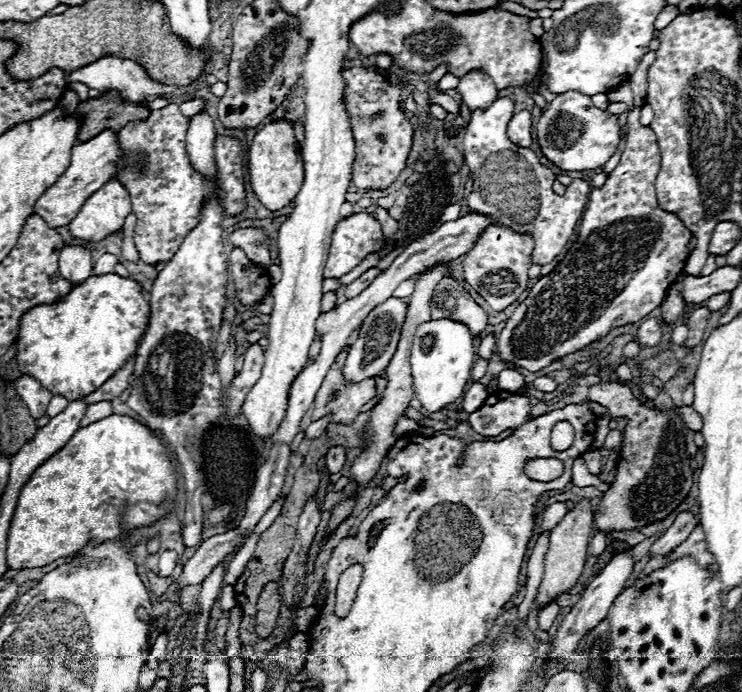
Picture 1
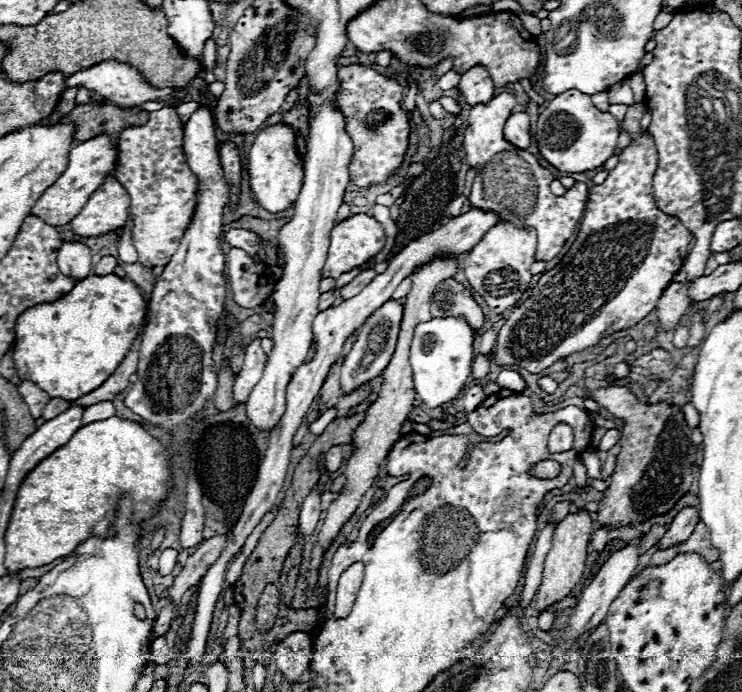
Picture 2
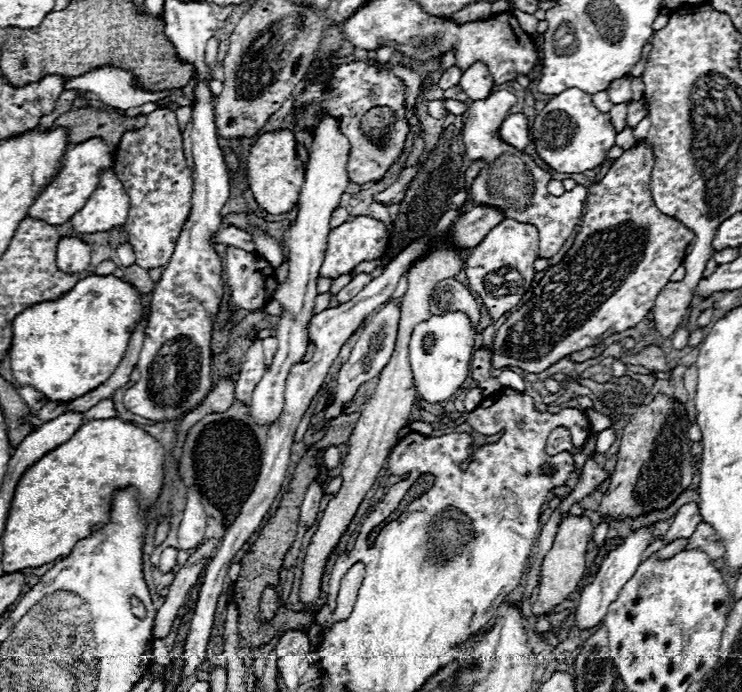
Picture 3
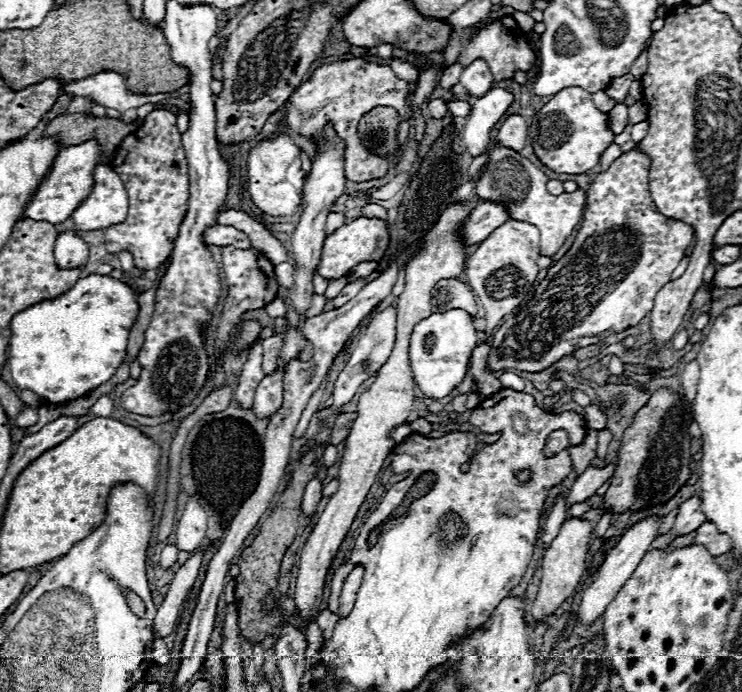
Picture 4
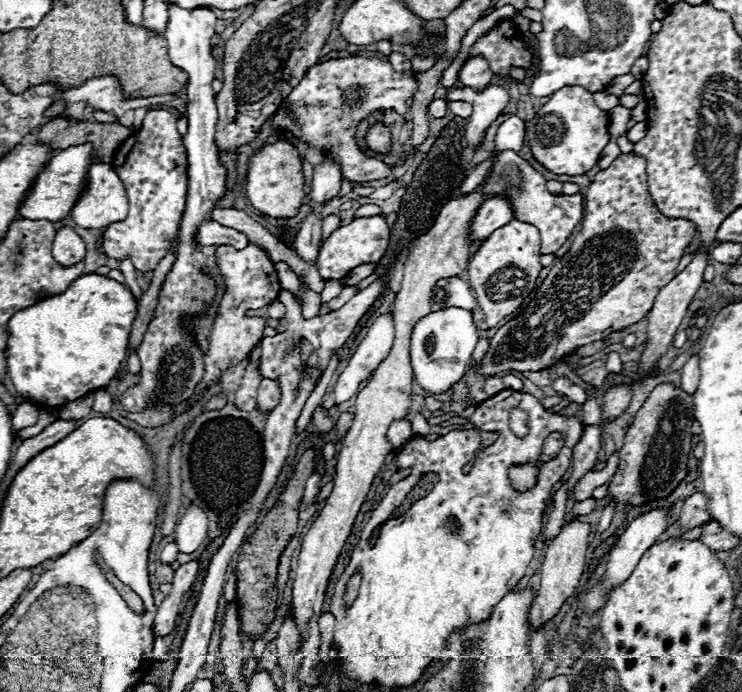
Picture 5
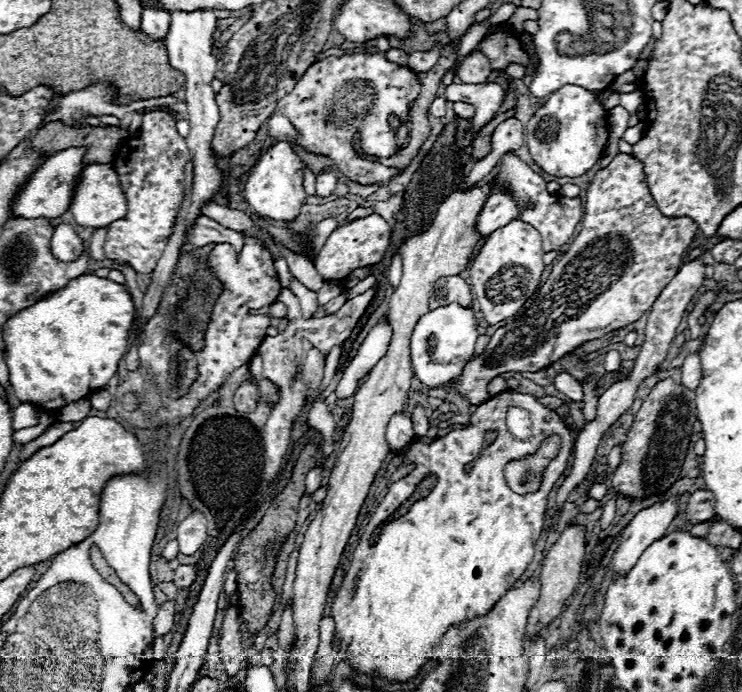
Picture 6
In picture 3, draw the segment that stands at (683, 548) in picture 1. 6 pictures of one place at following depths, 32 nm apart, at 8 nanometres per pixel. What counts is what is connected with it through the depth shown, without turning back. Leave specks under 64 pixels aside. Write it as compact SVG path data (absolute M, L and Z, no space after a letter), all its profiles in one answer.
M704 522L690 536L690 540L688 540L688 544L686 544L684 550L692 550L692 548L704 550L710 556L710 560L718 560L724 554L724 548L714 542L714 530L708 524L704 524Z

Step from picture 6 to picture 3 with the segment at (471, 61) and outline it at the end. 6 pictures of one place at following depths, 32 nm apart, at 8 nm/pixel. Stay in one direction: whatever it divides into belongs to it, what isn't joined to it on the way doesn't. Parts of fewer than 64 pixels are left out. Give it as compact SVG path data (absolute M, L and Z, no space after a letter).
M476 62L466 72L462 72L462 78L460 78L458 86L468 96L468 102L486 100L492 94L492 90L494 90L492 76L490 76L488 68L482 62Z

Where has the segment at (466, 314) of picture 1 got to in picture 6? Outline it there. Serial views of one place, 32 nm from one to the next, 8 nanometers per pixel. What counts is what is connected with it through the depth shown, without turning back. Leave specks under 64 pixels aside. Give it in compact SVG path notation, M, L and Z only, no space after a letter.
M446 276L436 282L434 292L432 292L432 300L430 300L430 308L436 310L436 308L452 304L452 302L466 306L466 308L474 306L470 284L460 276Z

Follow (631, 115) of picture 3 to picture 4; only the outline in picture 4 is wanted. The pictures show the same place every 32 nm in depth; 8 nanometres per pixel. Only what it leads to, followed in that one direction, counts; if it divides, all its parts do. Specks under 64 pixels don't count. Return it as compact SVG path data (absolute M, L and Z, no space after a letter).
M638 100L632 106L628 106L628 124L638 124L642 120L646 120L648 110L646 110L646 102Z

